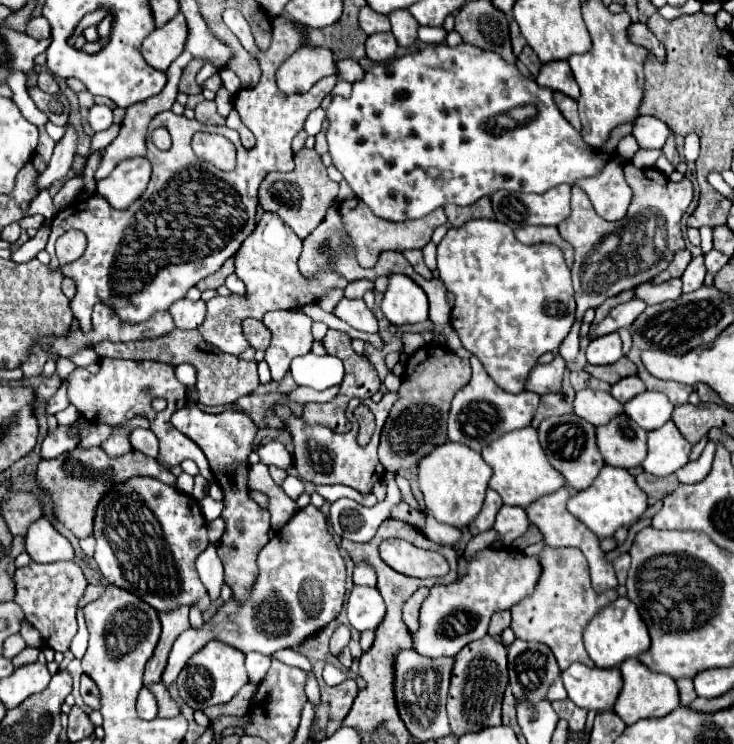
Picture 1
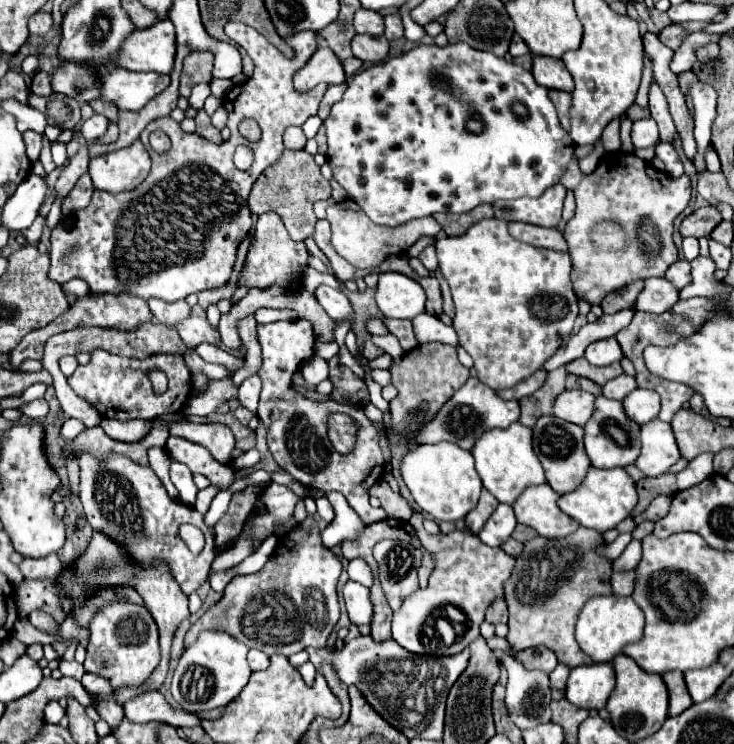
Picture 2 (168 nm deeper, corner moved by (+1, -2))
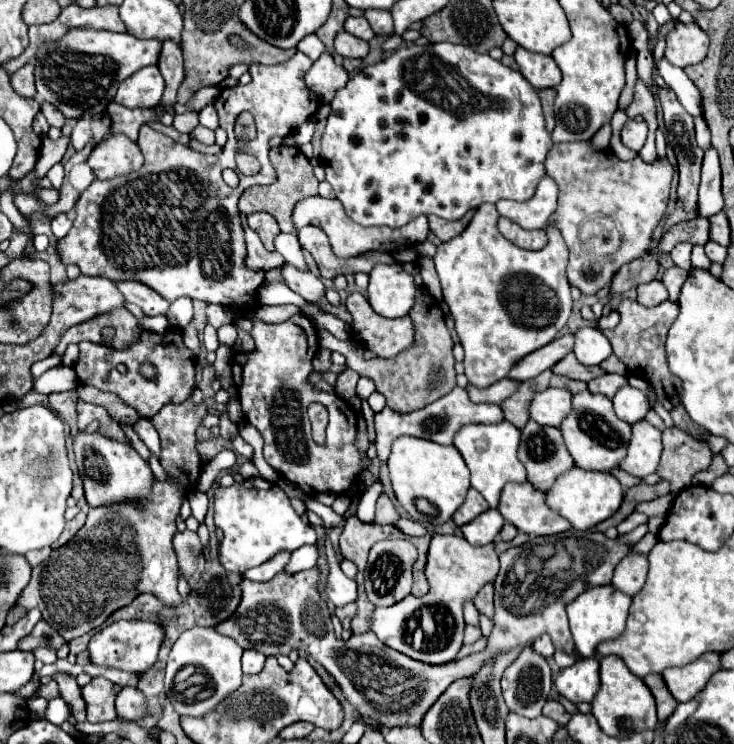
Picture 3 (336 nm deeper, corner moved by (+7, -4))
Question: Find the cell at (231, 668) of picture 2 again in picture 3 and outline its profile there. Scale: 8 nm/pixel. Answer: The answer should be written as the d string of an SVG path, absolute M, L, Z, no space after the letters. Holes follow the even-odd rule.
M193 628L179 636L179 640L173 644L167 670L165 670L165 694L167 700L173 704L175 712L181 716L205 716L211 712L217 704L221 704L231 692L235 692L241 686L241 654L243 648L237 646L229 636L223 636L215 632L213 628ZM187 666L197 666L199 680L185 680L183 686L175 684L175 674ZM195 682L195 684L193 684Z

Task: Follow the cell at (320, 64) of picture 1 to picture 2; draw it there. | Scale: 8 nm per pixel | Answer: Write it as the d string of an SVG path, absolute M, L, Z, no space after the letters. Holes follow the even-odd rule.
M318 46L317 52L311 56L311 60L295 72L295 88L305 92L315 88L317 84L343 84L345 82L345 72L341 66L341 60L331 52L327 46Z

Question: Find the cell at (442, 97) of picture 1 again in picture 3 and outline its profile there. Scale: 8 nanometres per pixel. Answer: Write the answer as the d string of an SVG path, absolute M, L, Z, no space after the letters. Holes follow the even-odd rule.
M439 42L429 46L407 46L399 48L393 56L387 60L381 60L377 64L365 66L357 70L345 88L337 90L333 102L331 102L331 114L327 118L327 126L323 132L321 142L321 164L327 174L327 182L335 190L337 198L343 202L345 212L349 218L361 226L389 226L389 228L401 228L403 224L415 220L417 216L435 214L445 220L459 220L467 210L479 208L485 202L495 204L497 200L517 200L525 202L535 194L537 184L541 178L545 178L545 158L553 146L551 134L545 128L545 118L541 110L541 100L537 90L531 88L531 84L521 76L521 72L511 70L503 66L499 60L493 60L489 54L479 54L471 48L465 48L461 44L451 42Z

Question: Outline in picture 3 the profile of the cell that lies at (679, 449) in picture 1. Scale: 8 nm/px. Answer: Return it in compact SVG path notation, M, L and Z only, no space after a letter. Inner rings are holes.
M639 420L637 424L633 424L629 452L621 462L621 468L631 476L645 478L657 470L661 452L663 452L661 430L651 426L647 420Z

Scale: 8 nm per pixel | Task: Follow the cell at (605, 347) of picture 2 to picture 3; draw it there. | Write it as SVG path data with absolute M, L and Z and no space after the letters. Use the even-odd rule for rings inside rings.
M589 326L589 328L581 328L581 330L575 332L573 354L577 356L577 360L581 364L597 366L605 358L609 358L613 352L611 352L611 344L605 338L605 334L599 332L597 328Z

